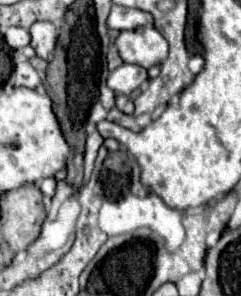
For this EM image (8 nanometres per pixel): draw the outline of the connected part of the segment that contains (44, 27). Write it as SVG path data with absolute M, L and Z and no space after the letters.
M35 22L29 28L29 34L31 34L31 46L35 48L35 54L43 60L49 60L57 40L55 26L51 22Z

